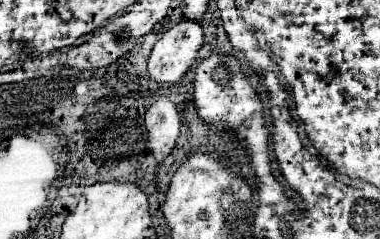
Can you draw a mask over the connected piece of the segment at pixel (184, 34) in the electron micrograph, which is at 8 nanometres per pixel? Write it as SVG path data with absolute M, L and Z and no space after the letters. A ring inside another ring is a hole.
M177 23L155 43L147 63L149 77L163 87L181 83L183 75L197 63L199 49L203 47L203 43L205 37L199 23Z

